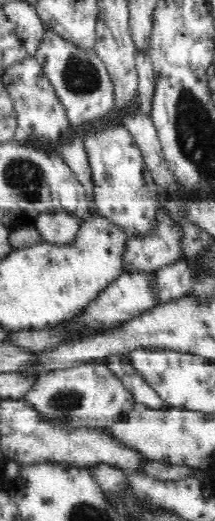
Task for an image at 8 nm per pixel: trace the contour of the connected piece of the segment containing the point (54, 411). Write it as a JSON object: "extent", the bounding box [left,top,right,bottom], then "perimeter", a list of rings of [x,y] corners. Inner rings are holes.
{"extent":[22,364,134,431],"perimeter":[[[81,364],[38,377],[22,398],[38,415],[60,431],[80,428],[108,428],[124,420],[133,409],[134,397],[105,364]]]}

